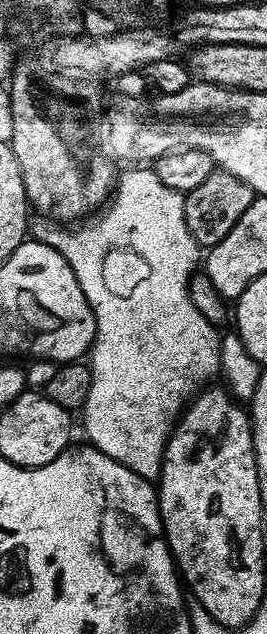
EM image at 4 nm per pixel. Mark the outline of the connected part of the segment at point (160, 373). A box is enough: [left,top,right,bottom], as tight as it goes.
[32,168,222,482]

